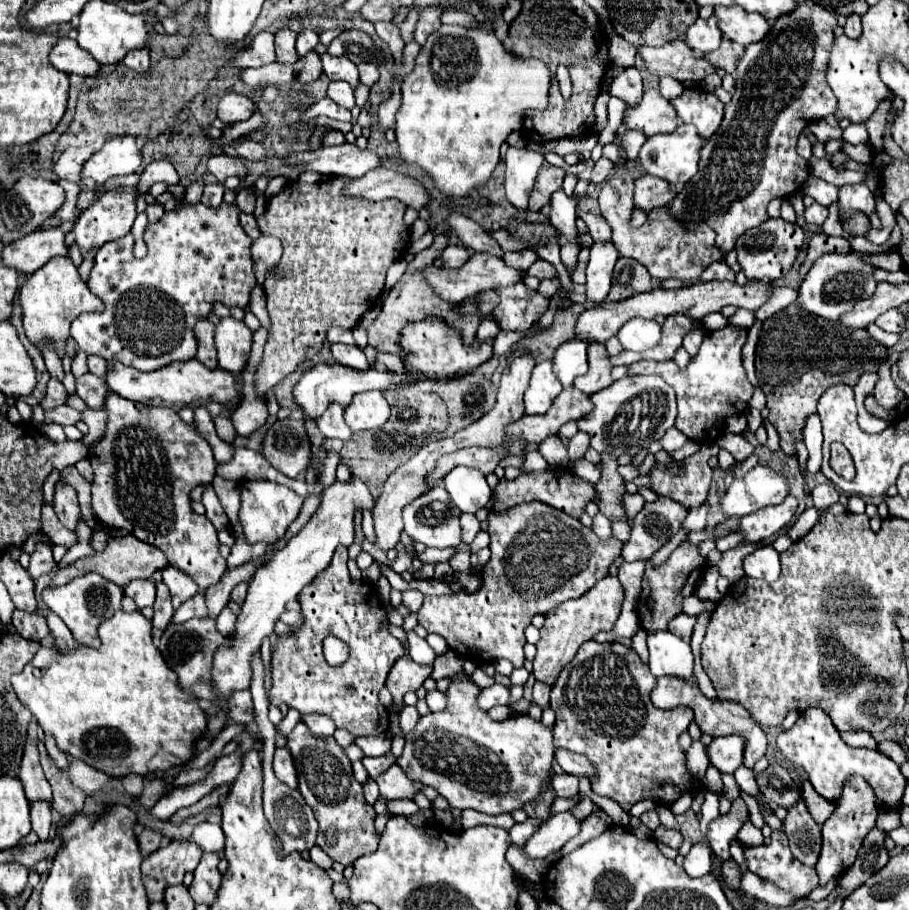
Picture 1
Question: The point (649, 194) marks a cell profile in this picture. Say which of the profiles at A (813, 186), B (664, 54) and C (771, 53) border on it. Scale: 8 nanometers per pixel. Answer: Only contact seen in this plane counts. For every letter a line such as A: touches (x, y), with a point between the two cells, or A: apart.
A: apart
B: apart
C: touches (675, 196)

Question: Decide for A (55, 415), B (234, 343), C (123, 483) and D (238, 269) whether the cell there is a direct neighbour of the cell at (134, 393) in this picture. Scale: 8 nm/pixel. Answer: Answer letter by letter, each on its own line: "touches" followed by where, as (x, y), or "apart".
A: apart
B: touches (226, 370)
C: touches (142, 402)
D: touches (148, 371)

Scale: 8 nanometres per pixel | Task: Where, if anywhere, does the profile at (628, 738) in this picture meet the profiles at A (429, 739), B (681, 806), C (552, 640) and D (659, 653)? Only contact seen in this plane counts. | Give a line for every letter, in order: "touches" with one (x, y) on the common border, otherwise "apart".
A: touches (552, 738)
B: touches (679, 795)
C: touches (569, 661)
D: touches (650, 670)

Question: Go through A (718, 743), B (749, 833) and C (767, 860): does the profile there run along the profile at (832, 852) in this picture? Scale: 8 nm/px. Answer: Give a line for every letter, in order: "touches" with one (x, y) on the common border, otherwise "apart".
A: apart
B: apart
C: touches (817, 874)

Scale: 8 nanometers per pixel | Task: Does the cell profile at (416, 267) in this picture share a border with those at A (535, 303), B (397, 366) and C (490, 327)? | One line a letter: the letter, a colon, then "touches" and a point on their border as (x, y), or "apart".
A: touches (497, 305)
B: touches (389, 353)
C: touches (479, 324)

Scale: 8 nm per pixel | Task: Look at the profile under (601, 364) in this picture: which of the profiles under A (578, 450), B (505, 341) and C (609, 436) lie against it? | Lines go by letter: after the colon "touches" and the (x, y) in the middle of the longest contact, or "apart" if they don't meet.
A: apart
B: apart
C: touches (603, 388)

